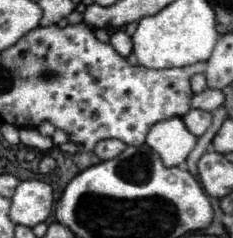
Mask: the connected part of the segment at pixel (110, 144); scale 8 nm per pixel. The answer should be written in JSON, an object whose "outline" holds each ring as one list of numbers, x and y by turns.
{"outline":[[100,140,94,148,94,154,100,160,110,160,110,158,116,158,124,148,126,144,122,140]]}

